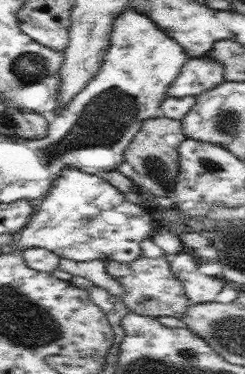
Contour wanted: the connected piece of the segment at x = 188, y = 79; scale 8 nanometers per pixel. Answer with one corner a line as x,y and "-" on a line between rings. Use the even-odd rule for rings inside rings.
208,52
206,56
192,57
184,63
180,75
168,87
167,96
196,97
224,82
224,67

